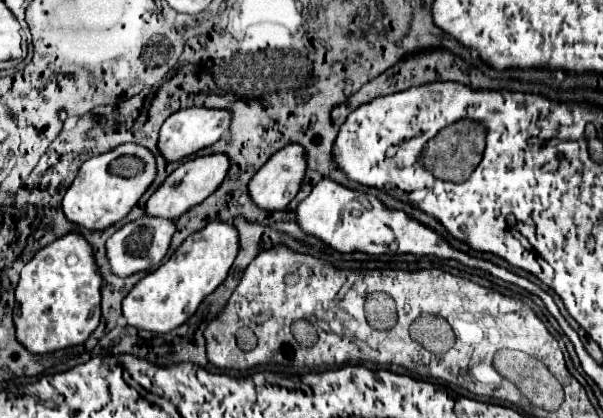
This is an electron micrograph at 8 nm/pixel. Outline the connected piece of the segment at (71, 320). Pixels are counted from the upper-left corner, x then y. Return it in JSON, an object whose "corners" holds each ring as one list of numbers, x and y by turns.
{"corners":[[70,232,42,248,22,268,16,286,16,340,32,354,50,354,84,344,100,322,100,282,92,248,82,236]]}

